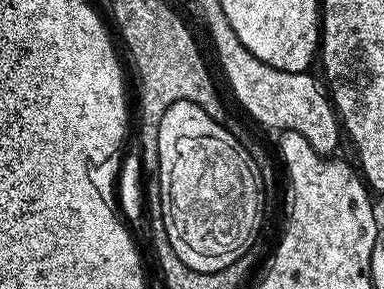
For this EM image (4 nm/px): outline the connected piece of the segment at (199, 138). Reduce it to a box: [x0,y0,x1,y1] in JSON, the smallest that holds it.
[159,102,266,273]

